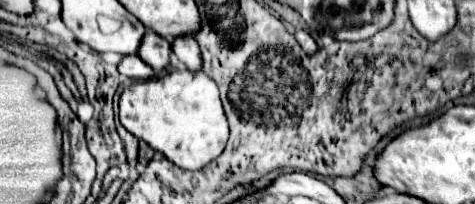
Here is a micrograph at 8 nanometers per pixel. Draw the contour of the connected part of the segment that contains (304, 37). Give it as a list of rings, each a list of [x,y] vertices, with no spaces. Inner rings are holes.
[[[298,30],[298,32],[296,32],[296,40],[298,40],[298,44],[300,44],[307,55],[312,55],[318,50],[317,43],[306,30]]]

